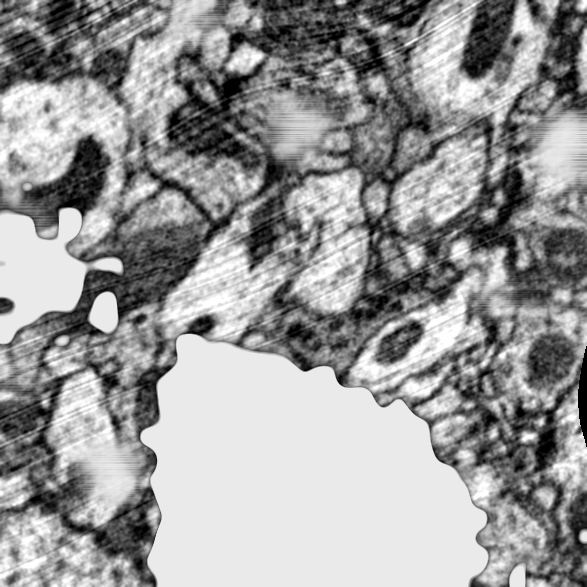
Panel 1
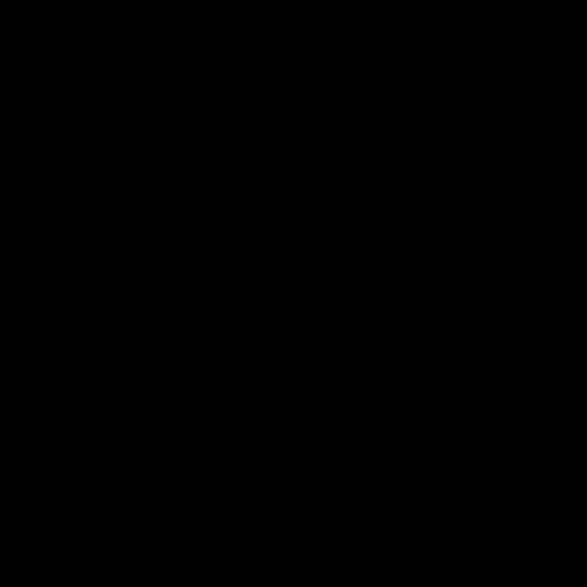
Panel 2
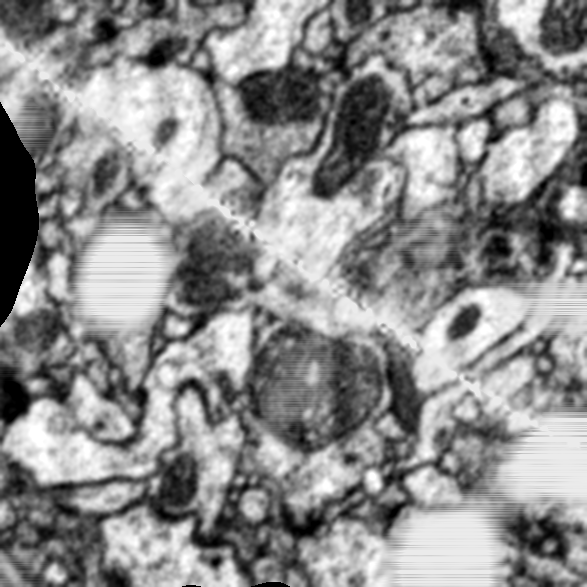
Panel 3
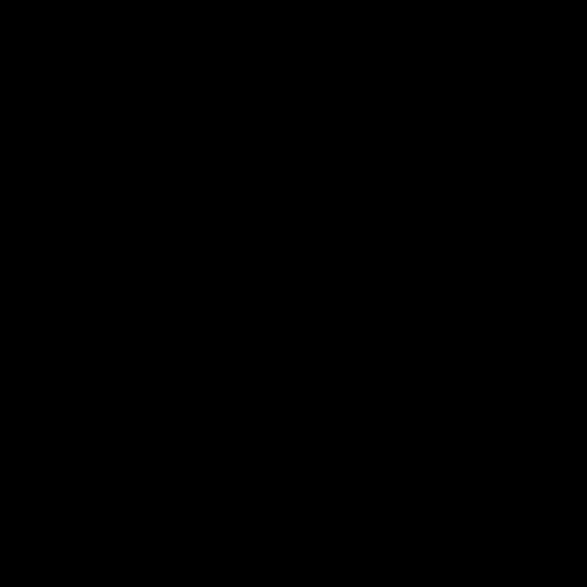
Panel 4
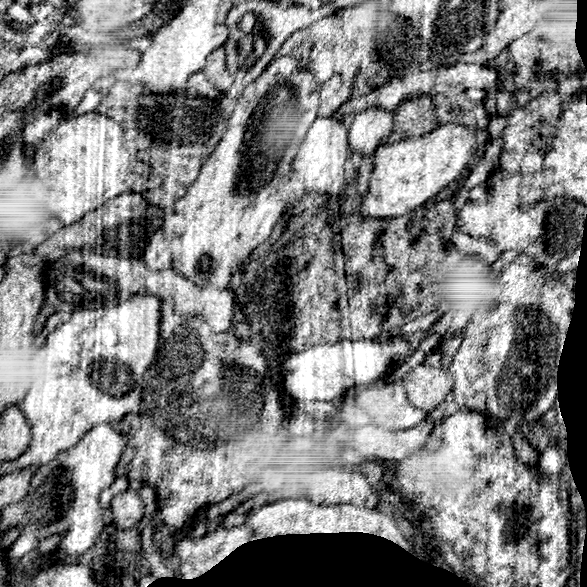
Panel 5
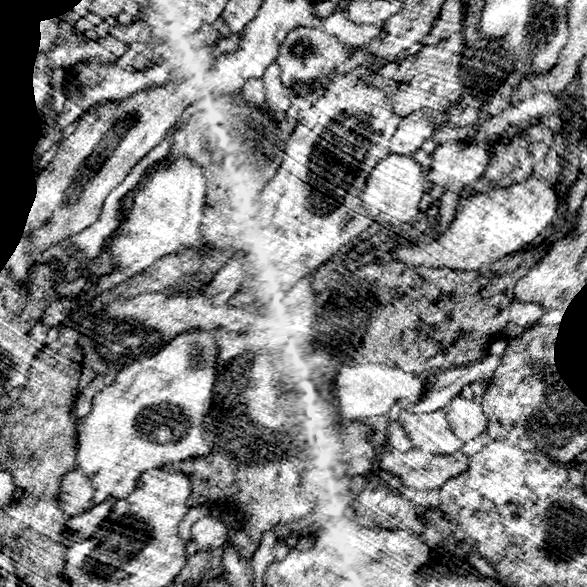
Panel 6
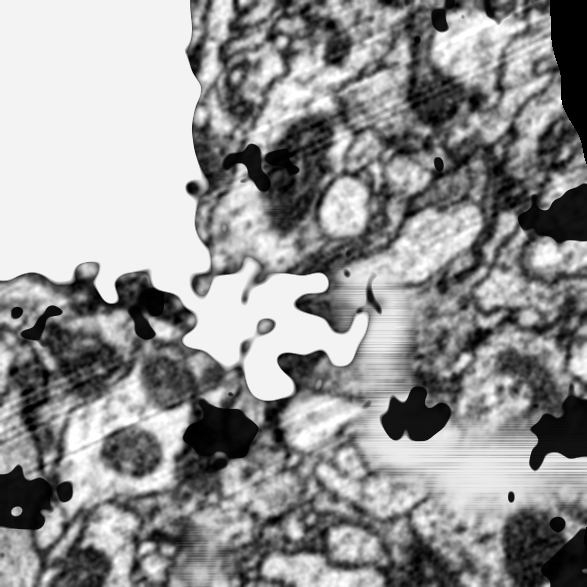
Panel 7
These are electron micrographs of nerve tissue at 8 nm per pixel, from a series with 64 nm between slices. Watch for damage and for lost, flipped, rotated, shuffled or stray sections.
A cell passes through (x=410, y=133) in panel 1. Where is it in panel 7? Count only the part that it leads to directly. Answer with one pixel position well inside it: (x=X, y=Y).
(x=451, y=188)

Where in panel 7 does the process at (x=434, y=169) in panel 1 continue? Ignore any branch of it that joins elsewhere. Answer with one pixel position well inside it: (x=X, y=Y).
(x=429, y=238)

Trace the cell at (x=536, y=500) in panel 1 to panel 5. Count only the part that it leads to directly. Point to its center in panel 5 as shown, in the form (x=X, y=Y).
(x=551, y=462)

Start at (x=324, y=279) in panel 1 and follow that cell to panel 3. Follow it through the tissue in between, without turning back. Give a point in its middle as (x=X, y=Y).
(x=430, y=153)

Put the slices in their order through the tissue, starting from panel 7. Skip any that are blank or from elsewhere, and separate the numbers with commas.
7, 6, 5, 3, 1

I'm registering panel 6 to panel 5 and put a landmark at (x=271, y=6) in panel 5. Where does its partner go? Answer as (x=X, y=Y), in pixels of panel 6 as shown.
(x=336, y=41)

